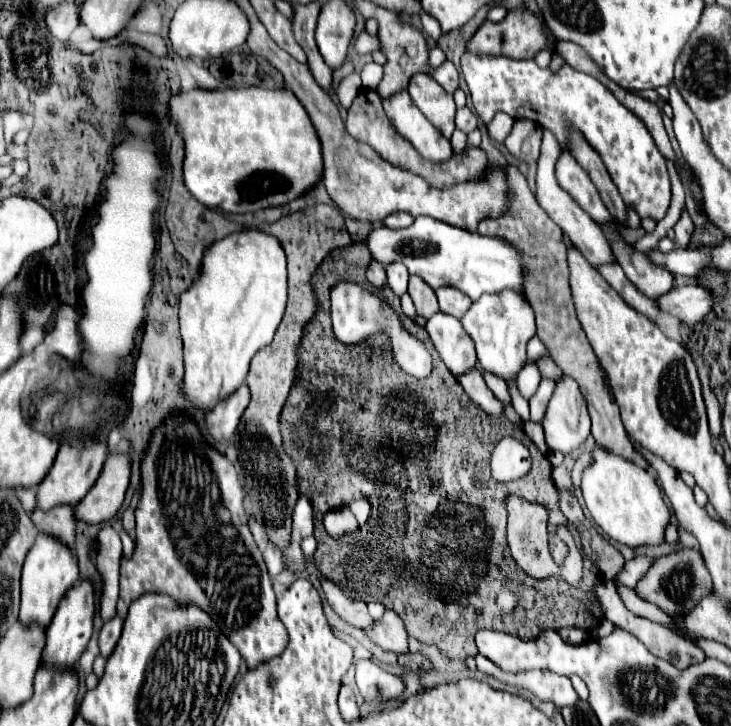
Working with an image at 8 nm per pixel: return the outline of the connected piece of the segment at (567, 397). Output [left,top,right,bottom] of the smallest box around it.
[542,376,590,454]

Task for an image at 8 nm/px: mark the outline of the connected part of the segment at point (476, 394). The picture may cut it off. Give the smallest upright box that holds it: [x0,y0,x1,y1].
[456,370,502,416]

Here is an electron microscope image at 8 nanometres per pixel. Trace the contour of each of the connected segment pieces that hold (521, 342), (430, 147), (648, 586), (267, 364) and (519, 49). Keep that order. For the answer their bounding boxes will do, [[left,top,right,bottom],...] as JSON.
[[462,290,536,380],[383,92,452,162],[636,550,712,616],[236,204,352,550],[468,6,556,58]]

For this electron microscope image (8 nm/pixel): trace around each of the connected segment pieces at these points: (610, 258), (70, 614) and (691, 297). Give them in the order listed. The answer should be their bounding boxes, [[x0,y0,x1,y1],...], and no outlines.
[[536,130,616,266],[42,580,94,668],[656,284,714,326]]

